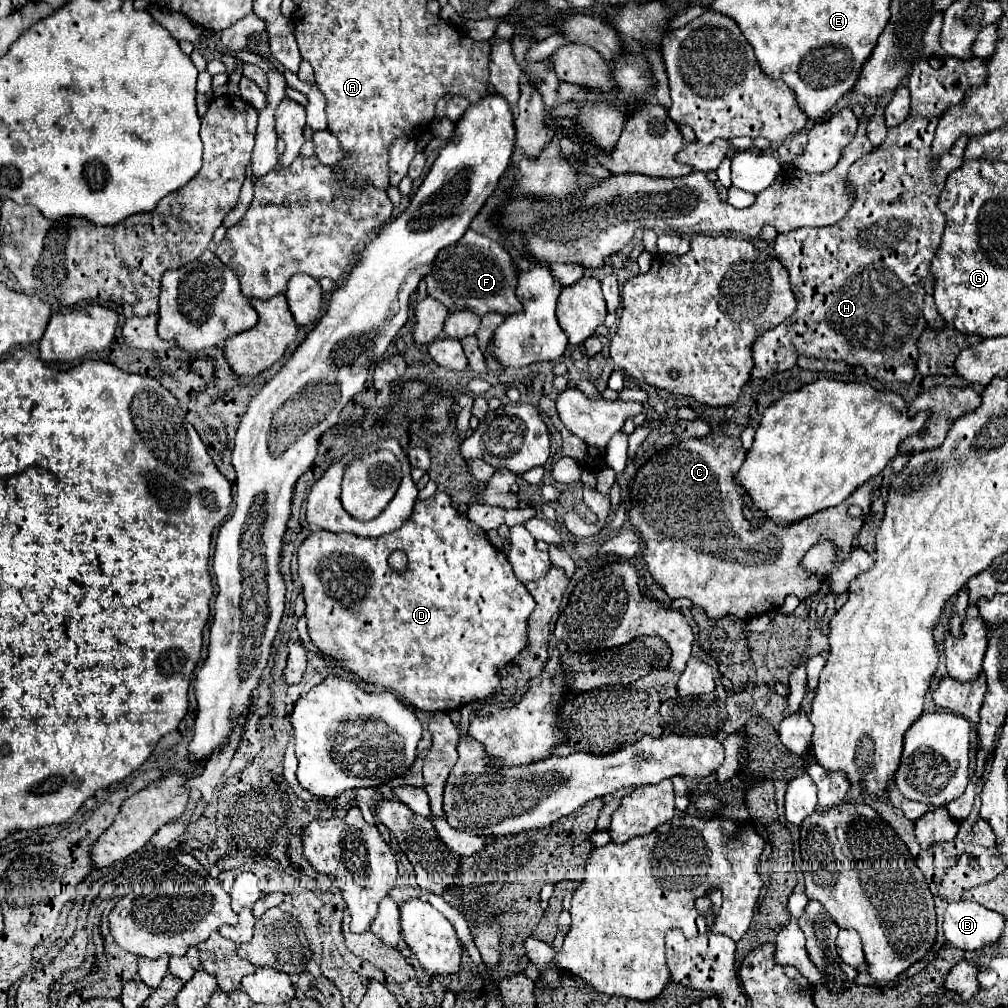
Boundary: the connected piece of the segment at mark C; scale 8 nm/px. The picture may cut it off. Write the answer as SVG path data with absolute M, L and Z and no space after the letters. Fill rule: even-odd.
M709 434L705 438L681 440L675 442L673 446L663 448L661 452L655 452L637 470L629 486L631 502L627 516L631 526L641 534L645 546L643 562L647 570L671 600L687 598L691 600L693 606L703 608L709 618L735 616L741 620L749 620L767 614L771 610L777 610L787 594L805 600L807 596L817 592L823 576L819 574L809 576L799 566L803 554L817 540L829 538L839 546L839 560L843 560L847 552L853 548L853 538L857 536L863 518L871 506L871 484L867 482L865 486L859 486L849 496L849 500L841 502L841 506L815 512L809 518L795 522L793 526L789 524L787 528L781 528L773 520L765 520L763 524L755 526L743 514L743 506L747 506L751 498L745 494L745 488L735 482L735 474L743 466L745 456L747 452L741 446L741 438ZM849 506L859 506L863 510L863 516L861 518L849 516L847 514Z

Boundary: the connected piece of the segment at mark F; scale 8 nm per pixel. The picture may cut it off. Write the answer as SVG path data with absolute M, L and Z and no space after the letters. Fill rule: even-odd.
M467 230L457 244L441 250L433 262L431 274L423 280L429 296L445 304L451 312L469 310L477 316L487 312L499 312L503 316L521 312L521 302L515 296L517 268L509 252L501 242L477 234L475 230Z

